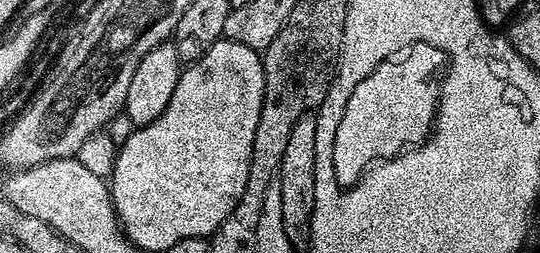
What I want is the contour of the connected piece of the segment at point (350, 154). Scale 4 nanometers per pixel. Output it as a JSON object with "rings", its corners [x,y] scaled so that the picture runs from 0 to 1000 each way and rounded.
{"rings":[[[767,166],[767,190],[750,182],[744,206],[726,206],[715,229],[715,253],[696,253],[696,269],[689,269],[689,285],[681,285],[681,300],[674,300],[674,316],[667,316],[659,348],[652,348],[652,379],[644,379],[644,427],[637,427],[637,458],[630,458],[630,506],[622,506],[615,569],[615,664],[626,719],[630,672],[665,672],[672,692],[687,656],[713,628],[731,625],[754,585],[778,577],[796,542],[811,443],[815,296],[824,245],[820,198],[796,166]]]}

